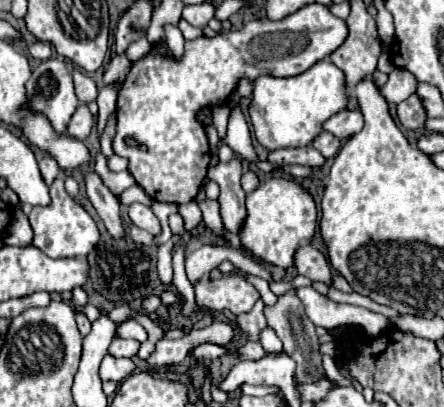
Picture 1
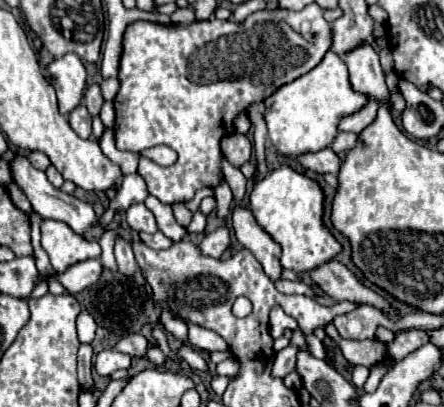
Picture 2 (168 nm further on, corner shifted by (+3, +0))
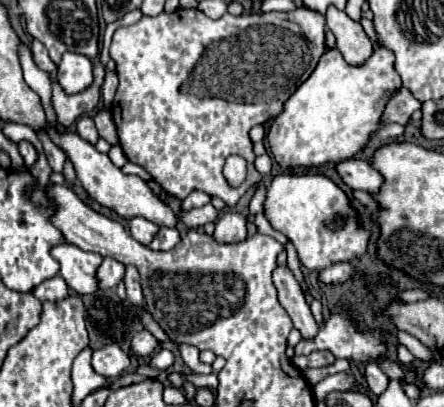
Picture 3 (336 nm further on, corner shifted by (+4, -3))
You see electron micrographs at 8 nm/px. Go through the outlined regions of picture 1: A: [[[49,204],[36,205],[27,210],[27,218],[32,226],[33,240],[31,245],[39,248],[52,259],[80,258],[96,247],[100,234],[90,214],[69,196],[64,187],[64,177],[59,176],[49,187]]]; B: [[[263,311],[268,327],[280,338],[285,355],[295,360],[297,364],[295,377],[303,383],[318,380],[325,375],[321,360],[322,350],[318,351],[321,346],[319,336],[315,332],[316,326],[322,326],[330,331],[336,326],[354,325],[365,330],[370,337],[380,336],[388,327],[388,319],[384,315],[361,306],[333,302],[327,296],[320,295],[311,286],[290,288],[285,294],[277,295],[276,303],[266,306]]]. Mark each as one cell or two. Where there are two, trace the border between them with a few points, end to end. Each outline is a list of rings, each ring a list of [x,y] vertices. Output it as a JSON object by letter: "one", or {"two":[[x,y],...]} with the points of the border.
{"A":"one","B":{"two":[[297,289],[296,295],[303,306],[304,313],[314,327]]}}

